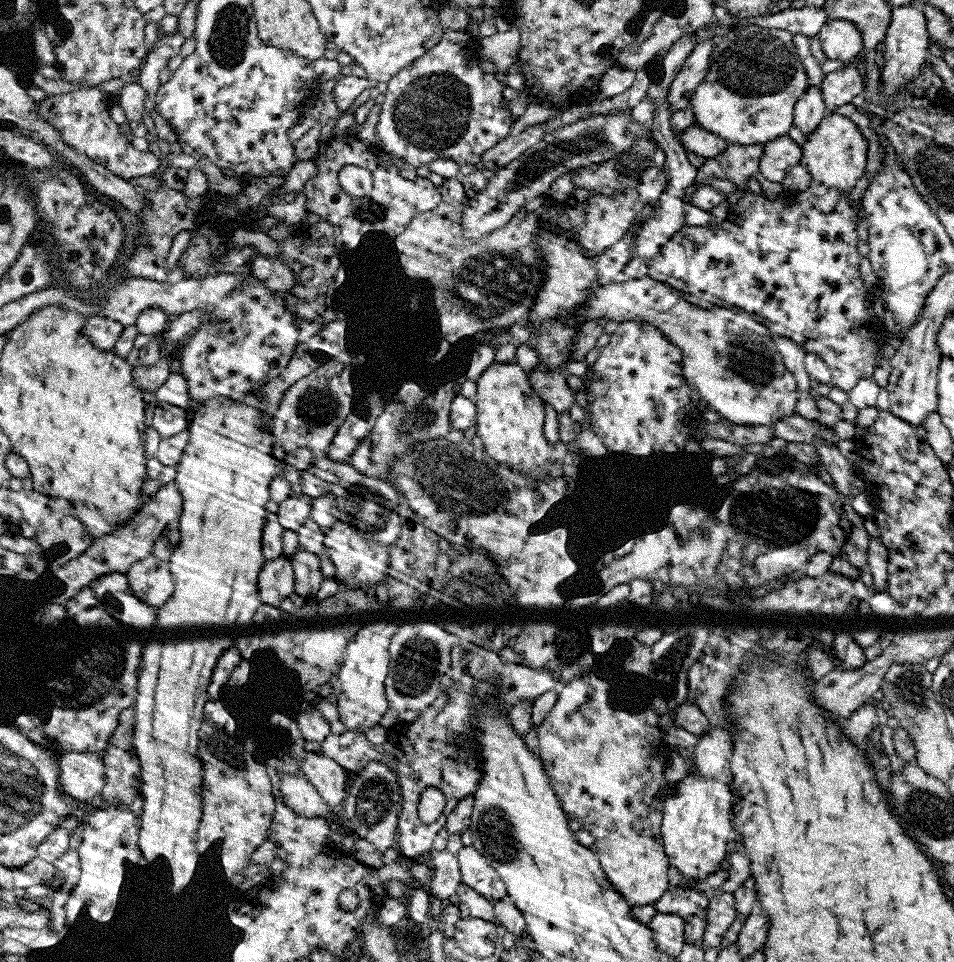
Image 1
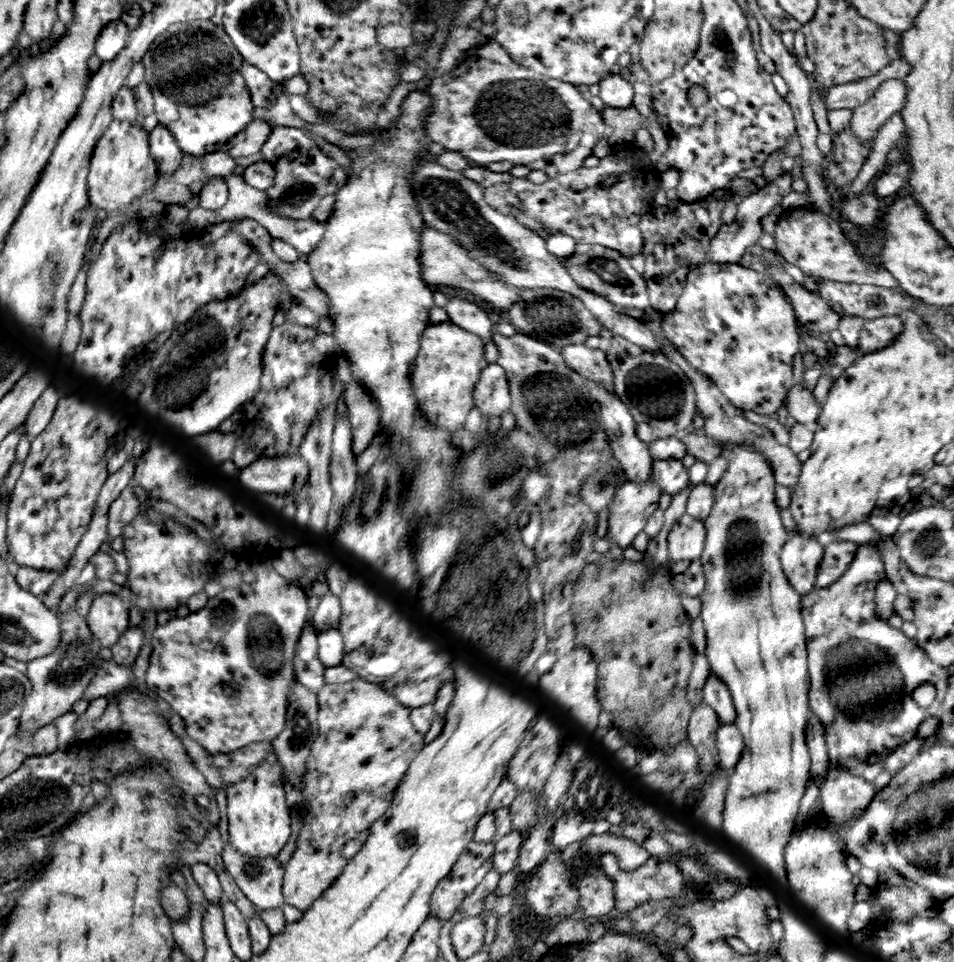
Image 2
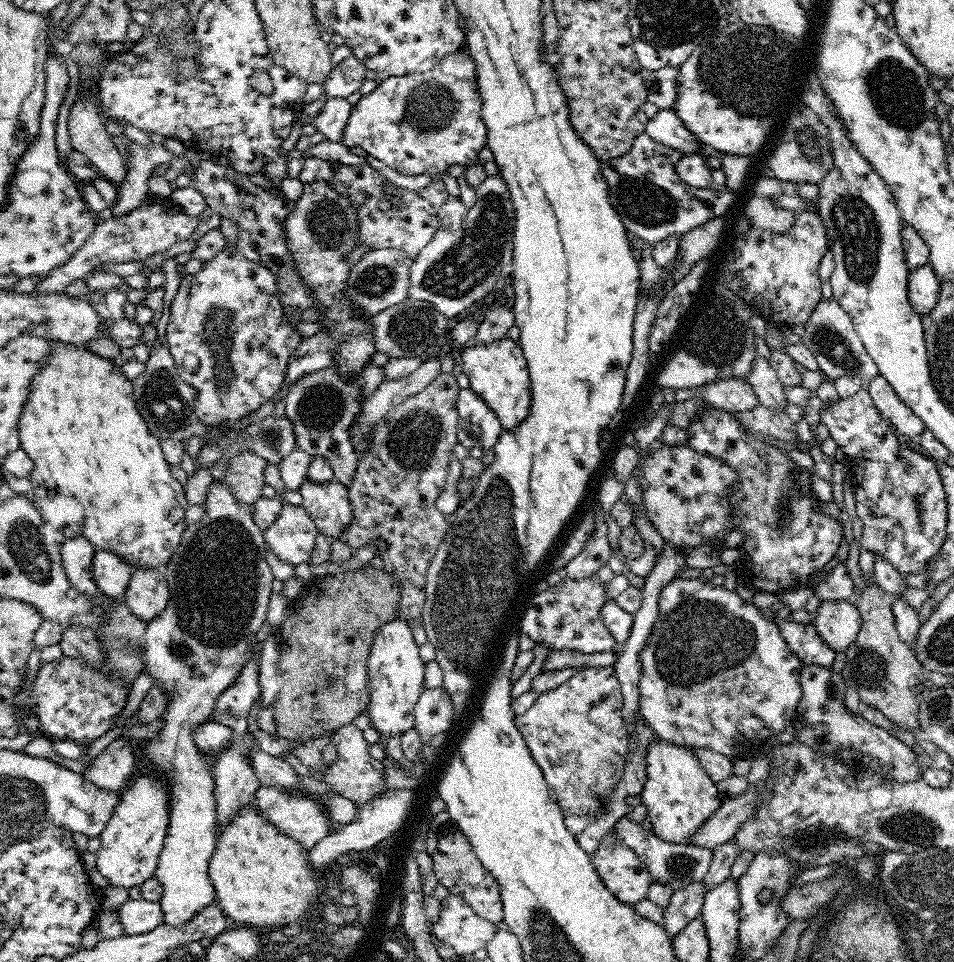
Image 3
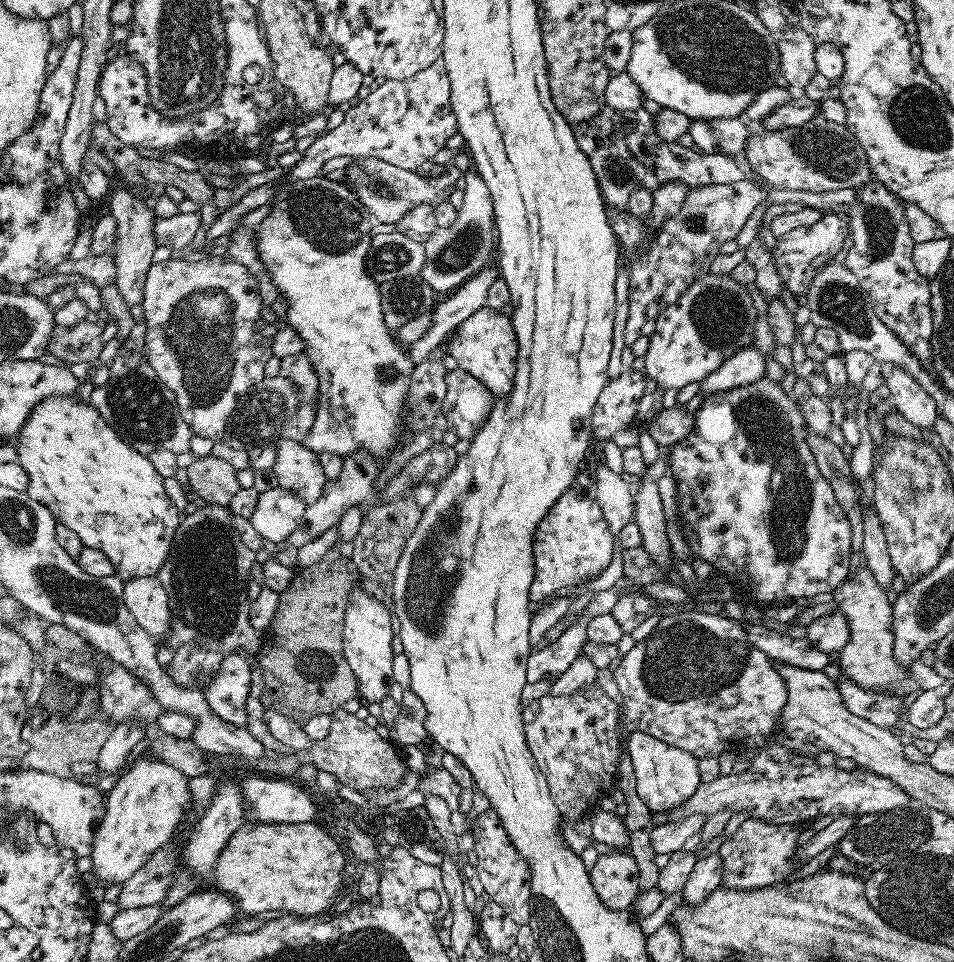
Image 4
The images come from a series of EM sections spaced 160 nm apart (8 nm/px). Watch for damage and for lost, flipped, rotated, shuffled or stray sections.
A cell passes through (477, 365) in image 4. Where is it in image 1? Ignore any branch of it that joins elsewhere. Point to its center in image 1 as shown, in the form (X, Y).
(511, 416)

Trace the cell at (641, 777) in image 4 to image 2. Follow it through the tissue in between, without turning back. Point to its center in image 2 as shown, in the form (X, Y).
(260, 820)

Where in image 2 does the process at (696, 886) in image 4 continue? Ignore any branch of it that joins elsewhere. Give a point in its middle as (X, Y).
(219, 953)

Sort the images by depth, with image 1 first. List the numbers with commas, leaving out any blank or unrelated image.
1, 2, 3, 4

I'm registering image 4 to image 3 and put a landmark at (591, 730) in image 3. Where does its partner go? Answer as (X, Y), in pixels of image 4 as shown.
(589, 741)

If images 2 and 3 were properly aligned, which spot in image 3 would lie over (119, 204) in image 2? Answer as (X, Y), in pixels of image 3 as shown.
(795, 175)

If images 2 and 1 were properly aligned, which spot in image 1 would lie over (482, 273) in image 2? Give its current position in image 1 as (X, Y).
(465, 297)

